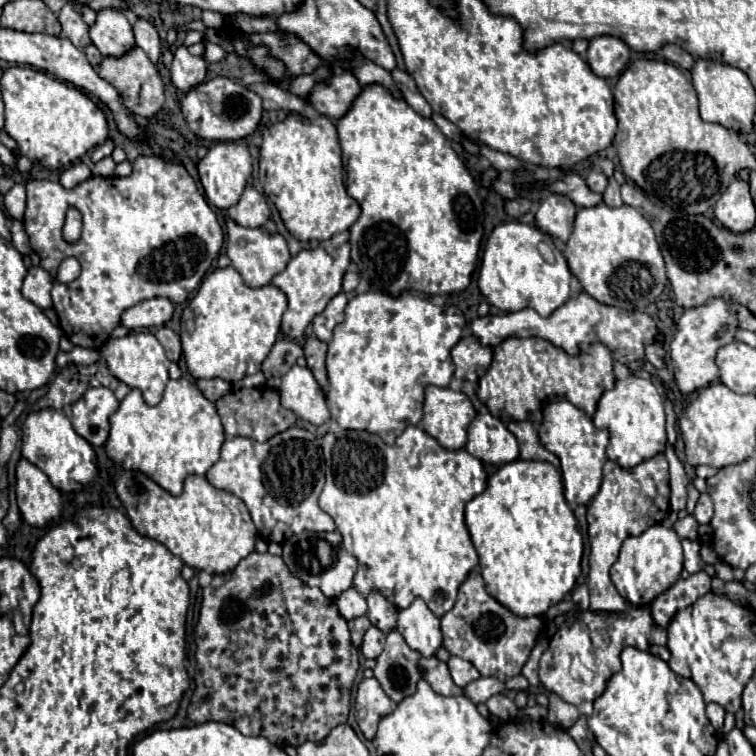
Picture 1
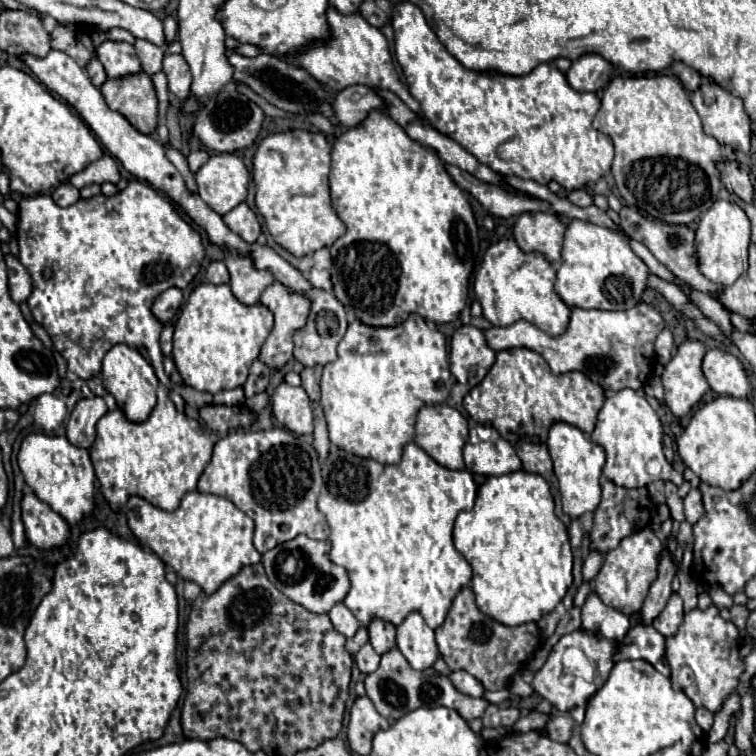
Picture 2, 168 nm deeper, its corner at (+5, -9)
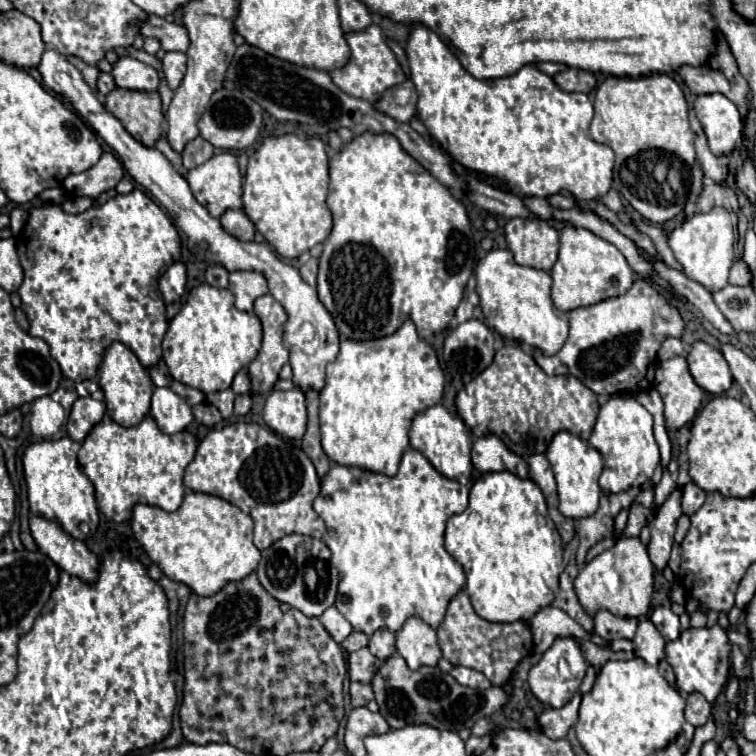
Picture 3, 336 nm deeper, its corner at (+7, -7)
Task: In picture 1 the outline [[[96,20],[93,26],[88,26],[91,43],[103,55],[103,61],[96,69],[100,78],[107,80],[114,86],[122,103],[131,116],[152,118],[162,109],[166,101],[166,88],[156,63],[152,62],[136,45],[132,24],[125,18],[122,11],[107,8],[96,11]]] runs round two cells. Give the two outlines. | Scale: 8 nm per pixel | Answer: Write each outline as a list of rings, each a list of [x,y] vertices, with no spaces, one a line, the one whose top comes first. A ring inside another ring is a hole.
[[[110,7],[96,12],[97,19],[93,26],[88,26],[88,32],[101,55],[121,56],[136,45],[132,24],[122,11]]]
[[[134,45],[130,50],[121,56],[105,56],[103,61],[96,69],[100,78],[107,80],[111,86],[114,86],[122,103],[127,108],[131,116],[140,116],[152,118],[162,109],[166,101],[166,88],[156,63],[152,62],[143,52],[142,48]]]

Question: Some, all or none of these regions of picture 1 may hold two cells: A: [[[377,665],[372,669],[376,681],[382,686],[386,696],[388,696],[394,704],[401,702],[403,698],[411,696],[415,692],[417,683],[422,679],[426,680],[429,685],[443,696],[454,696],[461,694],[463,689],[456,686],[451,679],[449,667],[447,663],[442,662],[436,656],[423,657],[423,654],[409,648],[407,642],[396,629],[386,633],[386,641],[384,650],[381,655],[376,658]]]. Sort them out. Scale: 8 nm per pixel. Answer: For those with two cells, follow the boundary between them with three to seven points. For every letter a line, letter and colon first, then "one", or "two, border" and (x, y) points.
A: one

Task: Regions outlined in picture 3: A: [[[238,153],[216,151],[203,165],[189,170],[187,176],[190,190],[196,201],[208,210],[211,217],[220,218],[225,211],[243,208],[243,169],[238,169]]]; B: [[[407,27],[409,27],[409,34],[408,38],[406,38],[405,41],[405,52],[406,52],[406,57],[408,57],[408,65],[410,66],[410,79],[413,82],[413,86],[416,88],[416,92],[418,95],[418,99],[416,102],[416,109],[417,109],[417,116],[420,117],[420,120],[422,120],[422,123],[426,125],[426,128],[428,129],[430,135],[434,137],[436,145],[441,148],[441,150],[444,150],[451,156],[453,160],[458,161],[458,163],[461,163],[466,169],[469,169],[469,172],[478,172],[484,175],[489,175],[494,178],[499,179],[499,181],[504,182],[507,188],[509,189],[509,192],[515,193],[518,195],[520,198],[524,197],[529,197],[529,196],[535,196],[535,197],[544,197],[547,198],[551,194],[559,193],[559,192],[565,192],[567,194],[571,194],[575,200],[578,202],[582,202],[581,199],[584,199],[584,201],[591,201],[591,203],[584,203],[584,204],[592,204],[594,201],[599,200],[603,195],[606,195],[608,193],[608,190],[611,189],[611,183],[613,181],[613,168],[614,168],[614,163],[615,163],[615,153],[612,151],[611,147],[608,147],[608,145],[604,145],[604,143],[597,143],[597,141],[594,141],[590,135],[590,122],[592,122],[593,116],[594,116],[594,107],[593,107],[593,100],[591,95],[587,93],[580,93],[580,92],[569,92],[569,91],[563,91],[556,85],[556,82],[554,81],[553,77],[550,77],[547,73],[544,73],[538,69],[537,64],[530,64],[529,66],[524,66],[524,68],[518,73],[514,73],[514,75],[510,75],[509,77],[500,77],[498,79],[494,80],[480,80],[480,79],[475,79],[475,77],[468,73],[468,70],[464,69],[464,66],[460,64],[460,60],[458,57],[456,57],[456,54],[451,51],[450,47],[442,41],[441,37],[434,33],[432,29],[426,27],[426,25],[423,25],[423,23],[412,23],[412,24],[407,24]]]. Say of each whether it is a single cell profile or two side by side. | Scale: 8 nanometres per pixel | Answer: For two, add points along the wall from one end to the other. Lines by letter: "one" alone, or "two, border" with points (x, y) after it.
A: one
B: one

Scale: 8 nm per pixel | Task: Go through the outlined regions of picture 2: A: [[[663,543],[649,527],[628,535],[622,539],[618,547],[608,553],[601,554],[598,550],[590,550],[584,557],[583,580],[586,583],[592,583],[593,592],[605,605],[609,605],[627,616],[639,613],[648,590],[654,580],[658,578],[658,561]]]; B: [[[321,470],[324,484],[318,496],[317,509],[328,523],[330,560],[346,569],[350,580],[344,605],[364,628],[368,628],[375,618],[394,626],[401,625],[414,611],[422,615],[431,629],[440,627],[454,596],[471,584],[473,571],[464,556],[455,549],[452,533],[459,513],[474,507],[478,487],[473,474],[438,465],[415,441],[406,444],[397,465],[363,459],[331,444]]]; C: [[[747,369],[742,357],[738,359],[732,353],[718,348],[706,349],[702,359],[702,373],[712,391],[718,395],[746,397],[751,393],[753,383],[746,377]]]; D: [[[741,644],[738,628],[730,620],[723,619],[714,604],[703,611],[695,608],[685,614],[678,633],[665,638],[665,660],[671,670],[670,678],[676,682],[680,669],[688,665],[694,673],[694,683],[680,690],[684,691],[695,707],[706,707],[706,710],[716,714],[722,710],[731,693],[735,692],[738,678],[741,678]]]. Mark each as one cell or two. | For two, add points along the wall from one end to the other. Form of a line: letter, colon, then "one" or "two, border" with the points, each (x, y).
A: two, border (603, 554), (603, 561), (592, 582)
B: one
C: one
D: one

